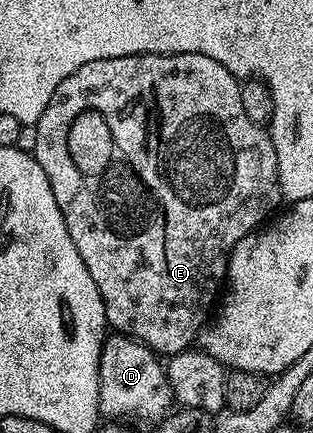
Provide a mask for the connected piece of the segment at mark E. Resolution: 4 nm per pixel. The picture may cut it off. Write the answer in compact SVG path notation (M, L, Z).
M133 54L108 60L92 60L72 72L72 76L68 76L54 89L48 108L44 108L33 130L34 159L40 168L44 168L48 184L52 184L52 196L56 196L56 204L60 204L68 236L72 236L72 244L76 244L76 252L80 252L84 268L88 268L92 280L96 280L96 288L100 288L109 329L135 338L159 356L179 354L191 349L199 341L219 301L220 291L228 278L231 252L240 240L244 240L244 236L259 229L267 221L265 218L277 208L278 202L283 201L278 187L276 148L269 133L248 116L242 103L239 79L228 72L224 64L216 64L216 60L208 60L208 56L199 54Z

